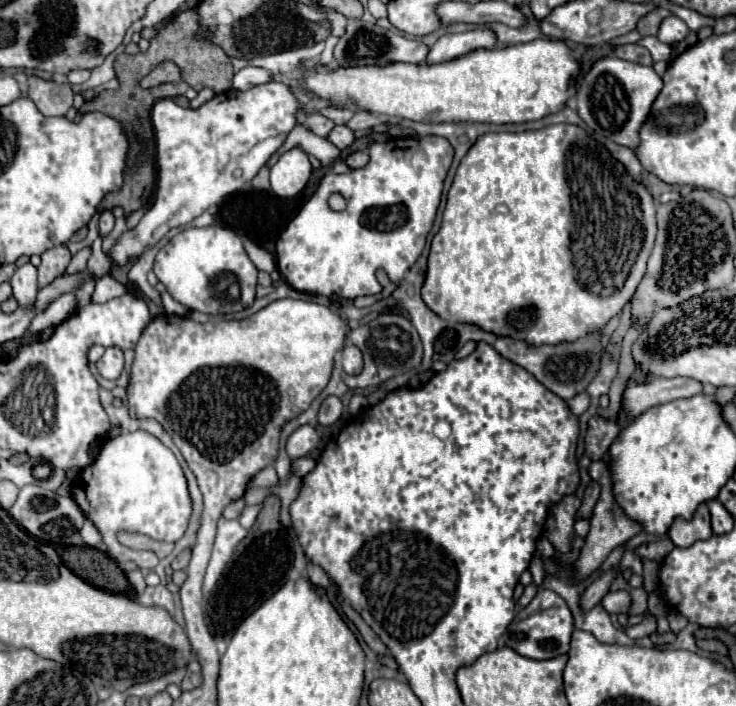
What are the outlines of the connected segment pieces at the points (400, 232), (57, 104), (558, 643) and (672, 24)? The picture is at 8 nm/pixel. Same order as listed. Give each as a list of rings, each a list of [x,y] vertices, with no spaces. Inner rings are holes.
[[[401,137],[389,139],[385,143],[373,143],[369,147],[369,163],[361,169],[351,169],[343,175],[327,173],[313,197],[287,225],[283,237],[277,239],[277,267],[283,279],[297,291],[315,295],[333,293],[343,299],[381,293],[383,285],[377,281],[379,269],[387,273],[391,283],[399,283],[425,247],[425,239],[433,227],[433,219],[441,201],[443,181],[451,161],[453,147],[445,137]],[[333,191],[339,191],[347,199],[347,209],[343,213],[335,213],[327,207],[327,197]]]
[[[29,75],[27,85],[29,85],[31,101],[47,117],[49,115],[65,115],[69,111],[69,107],[73,105],[73,91],[67,83],[57,85],[55,81],[47,81],[37,75]]]
[[[539,589],[531,605],[517,613],[513,623],[503,633],[503,643],[529,659],[551,659],[569,651],[569,639],[573,629],[573,615],[567,603],[551,589]]]
[[[671,15],[661,23],[657,37],[659,37],[659,41],[663,41],[667,45],[675,45],[675,43],[681,43],[687,35],[689,35],[687,25],[679,17]]]

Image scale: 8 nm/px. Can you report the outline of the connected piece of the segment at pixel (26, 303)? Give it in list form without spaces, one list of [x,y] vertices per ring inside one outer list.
[[[25,263],[15,269],[11,277],[13,295],[21,309],[33,309],[33,301],[37,299],[37,269],[31,263]]]

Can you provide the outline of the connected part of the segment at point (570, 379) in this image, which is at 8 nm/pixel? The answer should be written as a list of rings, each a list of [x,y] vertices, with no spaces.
[[[599,331],[589,333],[587,337],[577,339],[573,343],[559,343],[559,345],[533,347],[525,341],[517,341],[517,349],[515,349],[513,339],[499,337],[493,343],[493,349],[501,357],[511,359],[513,363],[517,363],[525,371],[529,371],[541,385],[545,385],[551,393],[559,395],[561,399],[571,399],[575,393],[581,393],[585,389],[585,385],[595,377],[599,363],[601,363],[601,355],[603,355],[603,349],[599,345]]]

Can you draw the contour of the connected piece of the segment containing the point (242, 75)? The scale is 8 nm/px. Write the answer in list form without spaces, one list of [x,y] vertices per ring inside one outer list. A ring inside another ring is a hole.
[[[245,67],[241,69],[239,73],[235,73],[233,77],[233,89],[237,91],[247,91],[255,85],[261,85],[261,83],[267,83],[271,79],[271,73],[267,73],[265,69],[259,69],[259,67]]]

